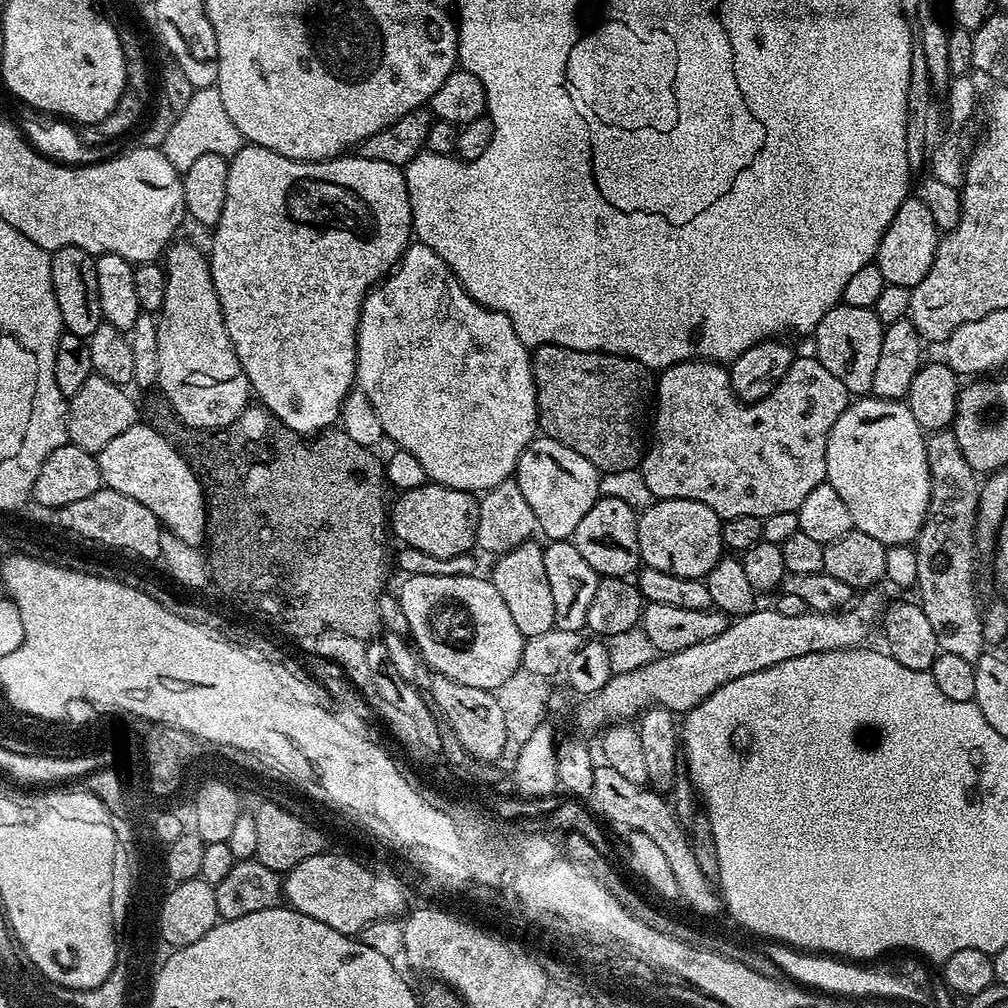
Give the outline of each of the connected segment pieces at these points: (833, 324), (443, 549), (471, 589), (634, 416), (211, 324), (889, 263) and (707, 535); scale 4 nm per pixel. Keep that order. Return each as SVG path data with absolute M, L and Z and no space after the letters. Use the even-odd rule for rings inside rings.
M843 302L831 308L822 318L822 322L818 322L814 333L814 355L822 362L822 366L826 366L826 370L830 370L830 374L834 374L834 378L838 378L838 382L842 382L842 386L846 386L853 397L860 398L872 391L884 329L885 325L880 323L873 309L850 306Z
M425 482L422 487L400 492L397 497L396 505L390 508L390 532L401 540L403 547L434 554L434 558L454 558L473 551L480 509L473 493Z
M480 574L474 576L409 576L403 581L405 584L398 589L398 595L402 611L406 613L406 622L410 622L408 636L411 643L414 645L421 661L427 667L429 664L433 668L431 670L433 673L450 678L454 682L462 682L462 686L478 686L479 688L495 690L522 667L520 659L524 653L526 638L520 633L518 626L514 626L514 617L510 615L510 609L506 607L506 602L502 602L502 594L498 594L498 590L494 590L491 579L484 577L483 580L482 576Z
M556 344L540 345L531 353L530 359L536 387L539 431L549 440L570 446L574 454L582 454L582 458L586 458L586 462L590 462L601 473L635 469L646 451L646 417L654 396L654 376L650 369L628 356L612 356L608 352L583 352L573 348L559 348Z
M176 242L167 249L162 267L168 281L164 304L156 321L156 384L180 417L181 424L213 430L230 426L230 422L237 420L249 407L250 385L226 330L209 257L205 249L203 252L192 244Z
M909 198L898 206L898 214L894 214L894 222L882 234L882 242L876 251L874 263L882 270L885 284L906 286L914 289L930 270L936 257L936 248L942 239L942 232L936 227L934 217L927 204L921 198Z
M656 500L641 511L638 546L640 559L647 567L687 580L707 577L726 552L720 516L710 506L693 500Z

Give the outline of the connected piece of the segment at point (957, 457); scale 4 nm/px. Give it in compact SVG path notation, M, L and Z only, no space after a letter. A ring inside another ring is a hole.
M950 430L931 433L925 444L931 476L931 500L922 530L914 541L918 573L915 589L920 592L918 603L937 635L940 650L975 664L986 650L983 617L979 607L976 608L973 580L980 482Z

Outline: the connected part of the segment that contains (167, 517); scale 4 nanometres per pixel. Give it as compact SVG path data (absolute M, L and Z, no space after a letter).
M138 422L130 426L130 430L122 430L118 438L113 438L98 453L98 459L100 479L107 487L134 498L134 502L142 502L142 506L153 512L161 525L182 542L193 546L205 543L208 509L204 489L180 449L164 433Z

